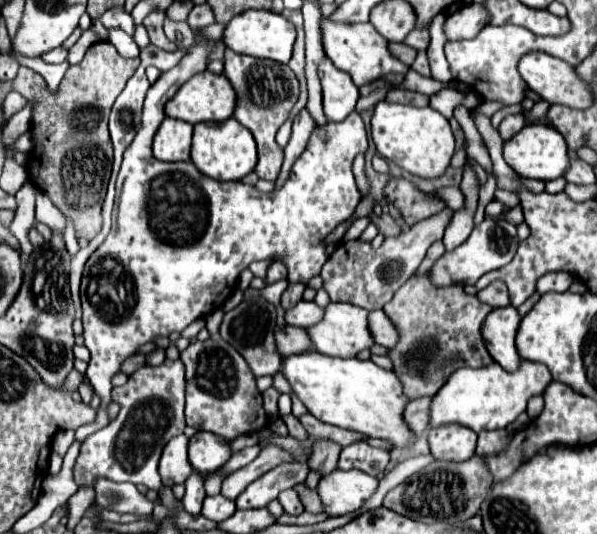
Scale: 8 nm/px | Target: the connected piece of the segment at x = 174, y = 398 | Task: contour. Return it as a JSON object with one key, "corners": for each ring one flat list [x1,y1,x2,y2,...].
{"corners":[[165,360,159,366,141,366,135,370,127,384,113,388,112,401,119,404,119,414,109,426,91,434,83,444,75,464,75,482,79,486,93,486,97,476,113,482,145,484,159,490,161,476,157,470,165,444,185,430,185,366,181,360]]}

